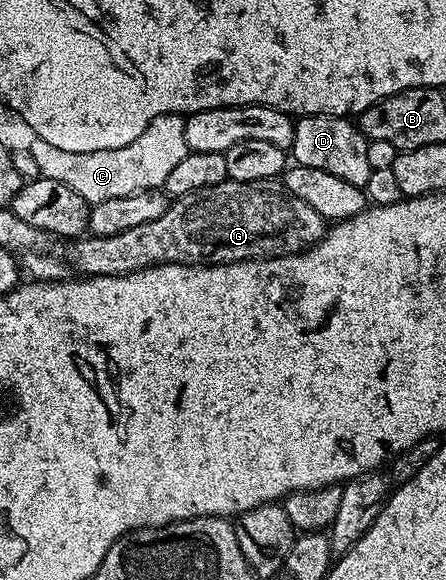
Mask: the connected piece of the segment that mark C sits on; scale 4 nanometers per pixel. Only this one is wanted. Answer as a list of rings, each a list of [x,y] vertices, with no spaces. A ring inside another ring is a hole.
[[[169,113],[157,117],[144,131],[144,135],[132,139],[128,147],[116,147],[112,151],[60,151],[60,147],[52,147],[52,143],[44,143],[44,139],[34,137],[28,148],[40,166],[42,176],[56,179],[56,183],[64,183],[64,187],[72,187],[76,195],[80,195],[91,203],[104,199],[120,199],[120,195],[132,195],[145,189],[162,189],[168,174],[176,168],[176,163],[187,155],[184,127],[186,117],[177,113]]]

